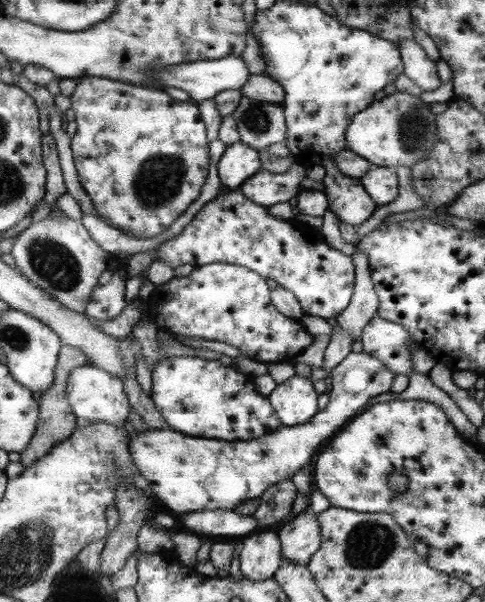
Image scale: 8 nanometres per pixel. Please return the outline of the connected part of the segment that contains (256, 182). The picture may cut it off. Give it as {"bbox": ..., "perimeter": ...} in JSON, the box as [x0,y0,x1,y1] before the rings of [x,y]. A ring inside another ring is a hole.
{"bbox":[238,162,307,208],"perimeter":[[[299,162],[283,174],[259,170],[238,190],[244,192],[253,203],[266,208],[275,206],[277,202],[287,202],[299,193],[300,182],[307,177],[306,170],[307,165]]]}

